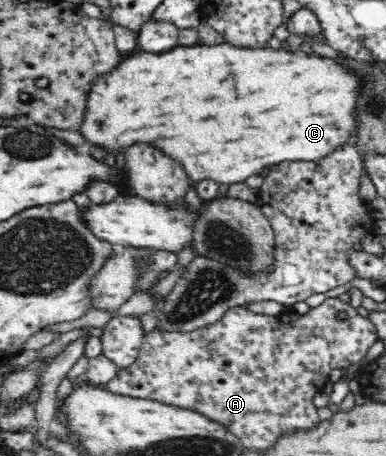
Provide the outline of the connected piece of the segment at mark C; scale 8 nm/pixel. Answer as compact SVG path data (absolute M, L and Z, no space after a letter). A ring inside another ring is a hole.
M218 44L218 46L194 45L192 47L177 46L164 54L152 55L146 52L136 52L124 57L120 64L117 64L112 72L96 76L96 80L88 88L88 98L86 98L86 116L84 124L80 124L80 134L94 146L106 148L110 154L124 152L132 144L152 144L160 148L164 154L174 158L176 162L182 164L186 170L188 178L194 182L202 180L214 180L219 184L234 184L234 182L244 182L248 176L257 174L263 168L277 166L284 161L296 160L318 160L330 154L334 148L338 148L344 142L350 143L350 134L356 132L356 118L354 118L354 108L356 108L356 98L358 90L362 86L362 77L356 71L350 71L346 67L328 58L318 58L318 56L308 56L304 52L284 52L284 50L272 50L272 48L258 48L258 50L246 50L246 48L234 48L230 44Z

